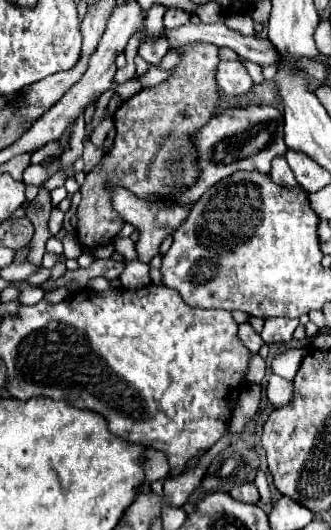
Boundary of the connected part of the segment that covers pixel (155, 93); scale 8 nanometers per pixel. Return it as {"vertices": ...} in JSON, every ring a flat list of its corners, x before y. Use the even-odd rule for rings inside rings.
{"vertices":[[191,43,189,47,179,47,177,51,181,53,181,63,171,69,171,77,155,87,141,89,137,95,123,101,119,111,113,115,115,129,117,129,115,145,109,153,103,155,99,165,91,173,87,173,85,183,81,185,83,199,77,209,77,217,79,217,77,237,85,247,95,249,95,247,111,243,113,237,119,233,121,225,125,223,113,211,109,193,105,191,105,185,127,187,129,191,133,191,141,199,159,199,159,197,169,195,173,187,189,187,193,183,193,179,197,179,199,167,195,163,195,153,193,153,189,137,201,125,205,125,209,117,213,117,213,111,217,105,217,83,215,83,215,67,219,63,217,49,219,47,213,47,211,43]]}

